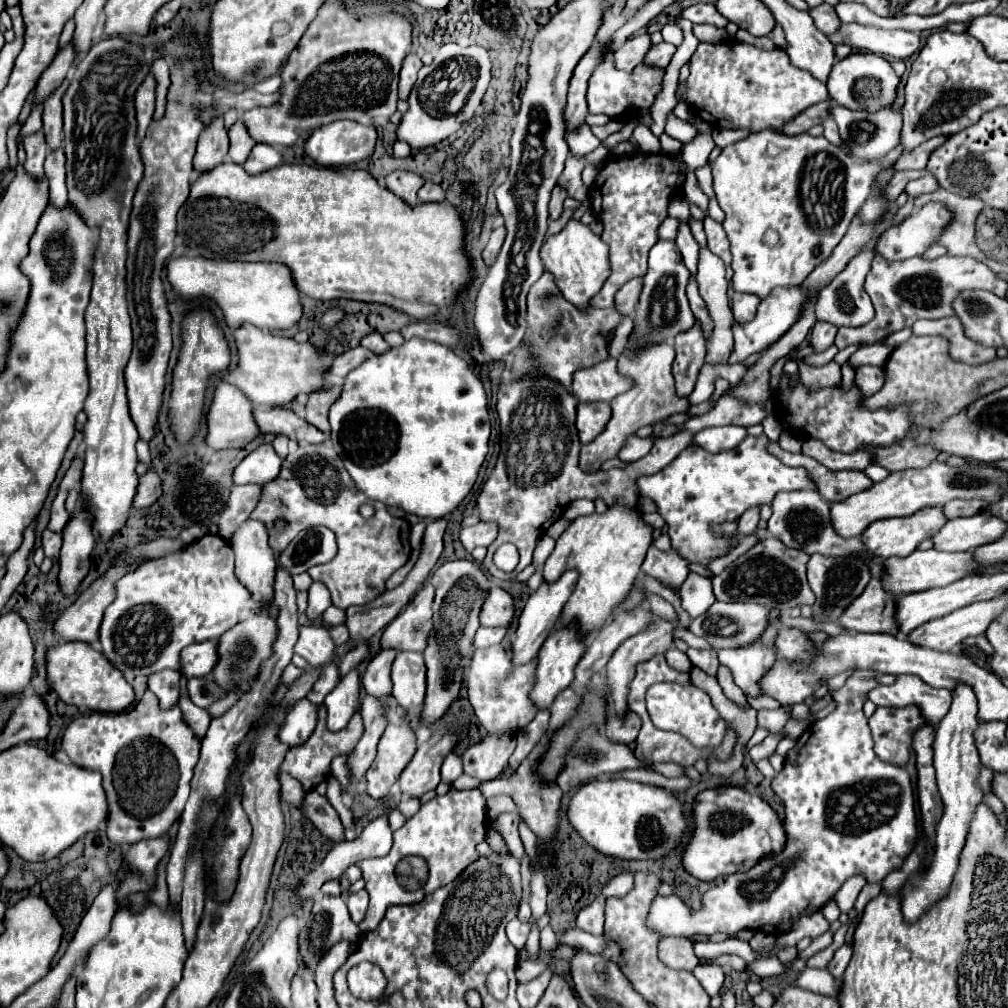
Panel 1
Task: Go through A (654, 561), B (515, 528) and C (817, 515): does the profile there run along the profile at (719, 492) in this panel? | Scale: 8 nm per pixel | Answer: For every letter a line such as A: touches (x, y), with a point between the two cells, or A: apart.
A: touches (680, 553)
B: touches (661, 469)
C: touches (792, 490)

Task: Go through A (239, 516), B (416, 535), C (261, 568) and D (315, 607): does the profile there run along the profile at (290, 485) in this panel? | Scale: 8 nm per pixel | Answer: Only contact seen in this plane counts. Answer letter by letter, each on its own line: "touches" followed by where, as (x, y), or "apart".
A: touches (257, 503)
B: touches (409, 537)
C: touches (267, 532)
D: touches (327, 588)

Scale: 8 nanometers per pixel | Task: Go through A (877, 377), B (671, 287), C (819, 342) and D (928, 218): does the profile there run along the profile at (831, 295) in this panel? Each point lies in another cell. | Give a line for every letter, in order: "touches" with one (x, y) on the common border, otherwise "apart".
A: apart
B: apart
C: touches (829, 322)
D: touches (875, 246)

